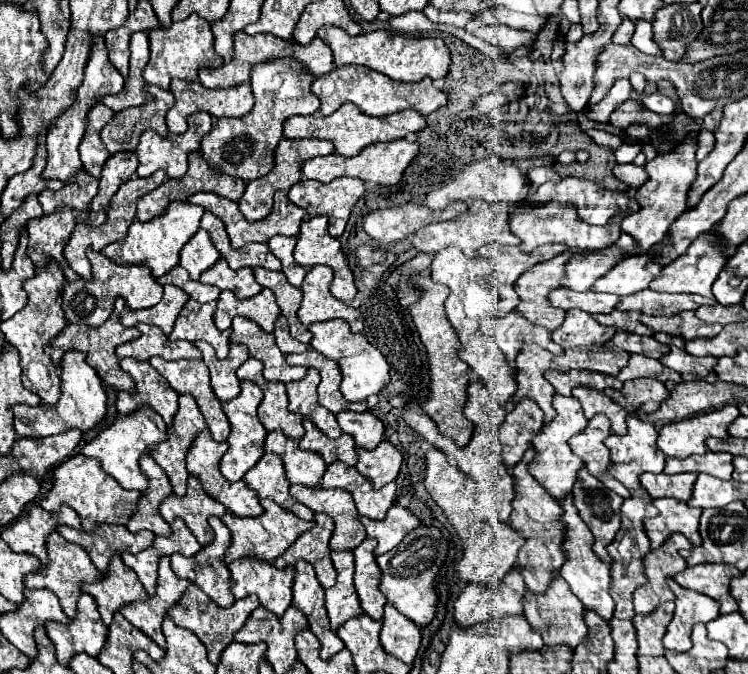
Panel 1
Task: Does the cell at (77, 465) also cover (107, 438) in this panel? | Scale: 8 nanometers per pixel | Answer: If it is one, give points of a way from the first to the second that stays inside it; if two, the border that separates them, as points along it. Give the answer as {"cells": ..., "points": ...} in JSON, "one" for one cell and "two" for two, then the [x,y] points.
{"cells":"two","points":[[81,453],[98,461],[102,469],[107,474],[113,476],[123,488],[136,490],[141,493]]}

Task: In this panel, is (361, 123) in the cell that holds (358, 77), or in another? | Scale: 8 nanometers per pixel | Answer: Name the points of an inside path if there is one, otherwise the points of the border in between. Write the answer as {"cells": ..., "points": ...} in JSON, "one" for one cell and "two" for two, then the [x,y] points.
{"cells":"two","points":[[319,114],[330,116],[345,102],[353,102],[365,114],[376,117],[388,116],[409,108],[419,110]]}

